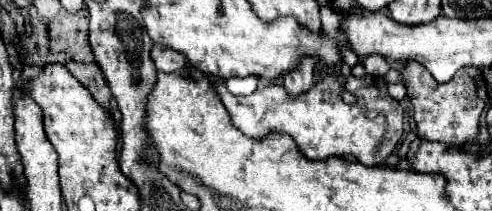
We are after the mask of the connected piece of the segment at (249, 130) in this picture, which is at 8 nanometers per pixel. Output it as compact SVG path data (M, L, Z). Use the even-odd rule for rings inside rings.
M320 73L316 85L300 97L290 97L282 85L268 85L264 89L256 89L248 97L242 97L228 93L222 79L210 77L210 81L224 107L228 107L234 125L244 135L262 139L270 133L286 133L296 141L308 159L354 155L362 165L374 167L390 157L402 137L402 107L388 95L388 83L382 77L366 75L358 79L354 75L342 77L334 73ZM342 81L356 95L354 105L346 105L340 99L338 89Z

